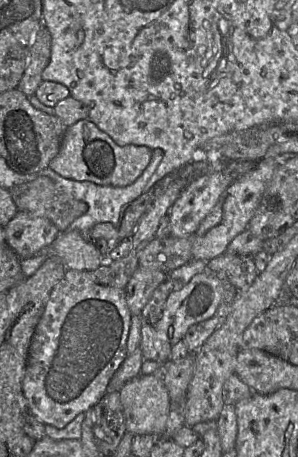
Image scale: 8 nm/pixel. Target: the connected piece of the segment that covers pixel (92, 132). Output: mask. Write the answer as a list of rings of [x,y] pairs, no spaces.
[[[82,119],[68,127],[57,156],[49,167],[67,179],[90,181],[101,186],[123,187],[132,184],[146,169],[152,158],[147,146],[118,145],[90,119]]]

